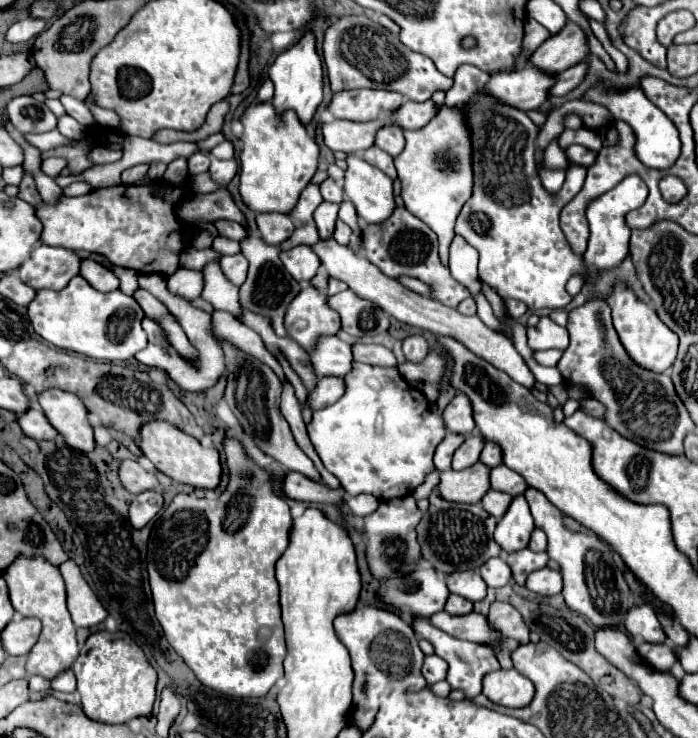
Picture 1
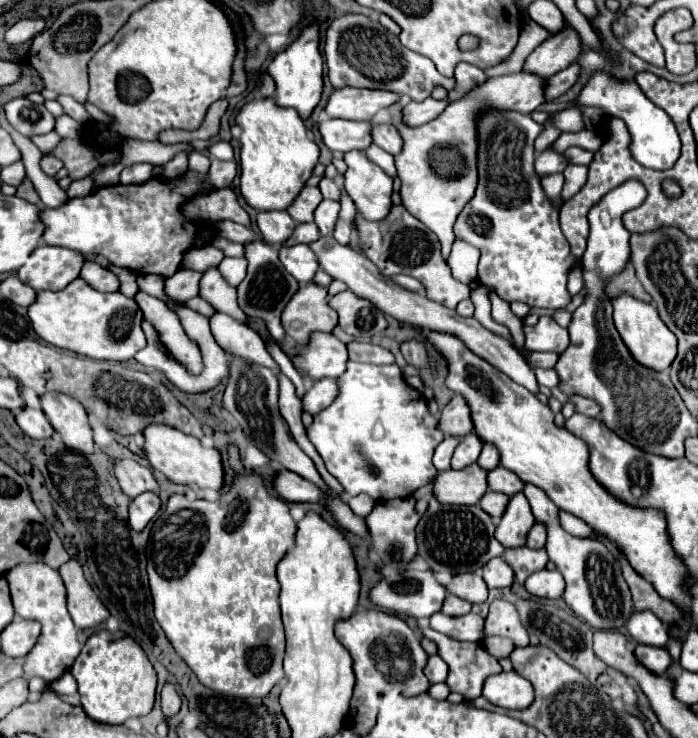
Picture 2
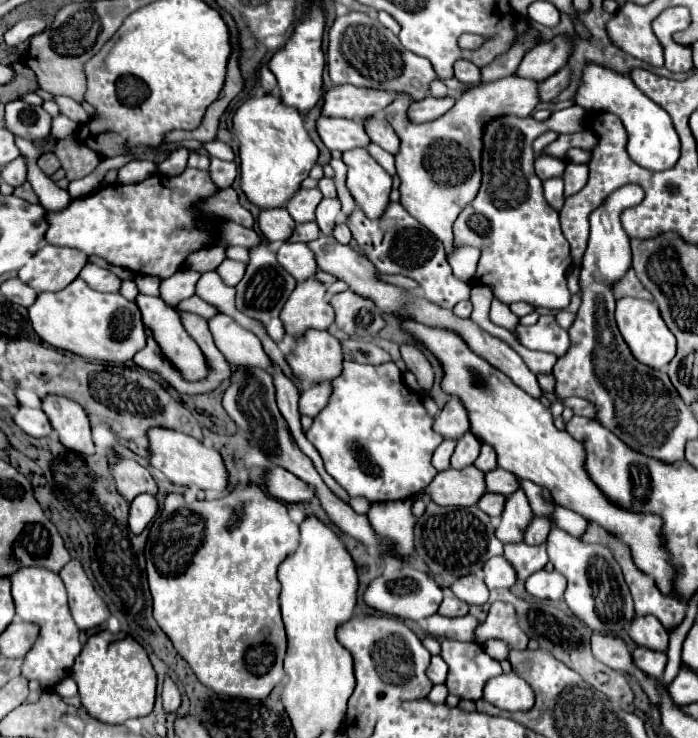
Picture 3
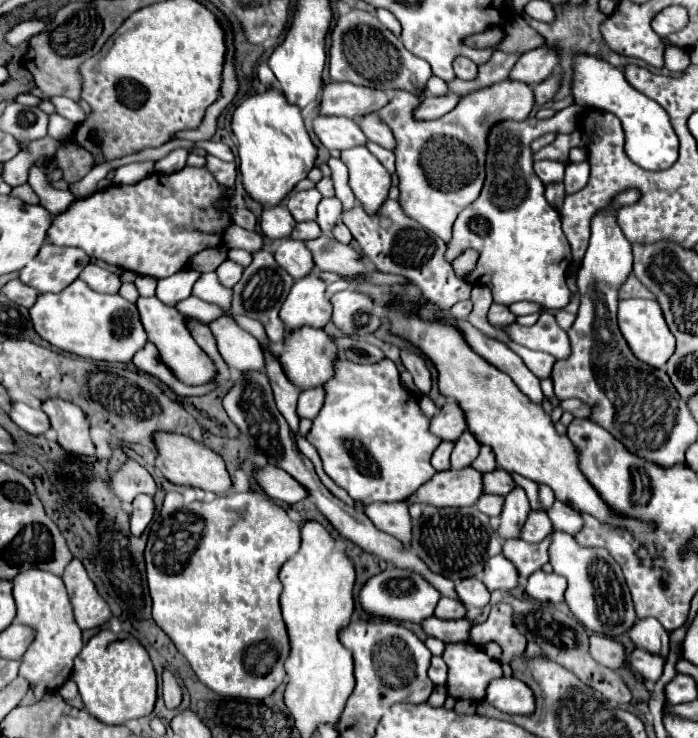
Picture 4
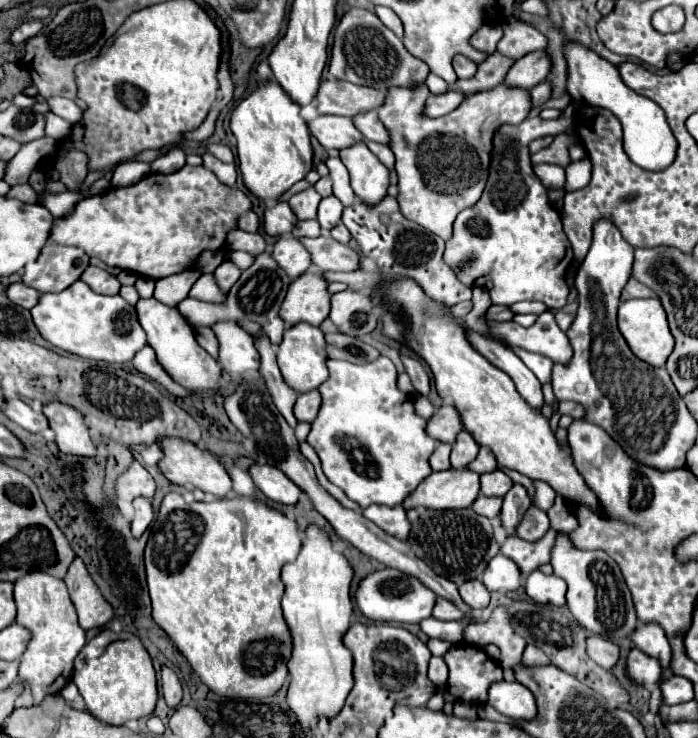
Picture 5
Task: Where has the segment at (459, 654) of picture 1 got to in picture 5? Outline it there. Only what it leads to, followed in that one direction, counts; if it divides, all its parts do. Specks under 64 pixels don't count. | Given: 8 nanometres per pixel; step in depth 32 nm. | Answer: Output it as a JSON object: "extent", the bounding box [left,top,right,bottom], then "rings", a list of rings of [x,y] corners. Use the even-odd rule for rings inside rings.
{"extent":[444,646,502,704],"rings":[[[454,646],[444,660],[450,668],[448,692],[460,702],[486,704],[490,686],[502,680],[500,662],[476,646]]]}

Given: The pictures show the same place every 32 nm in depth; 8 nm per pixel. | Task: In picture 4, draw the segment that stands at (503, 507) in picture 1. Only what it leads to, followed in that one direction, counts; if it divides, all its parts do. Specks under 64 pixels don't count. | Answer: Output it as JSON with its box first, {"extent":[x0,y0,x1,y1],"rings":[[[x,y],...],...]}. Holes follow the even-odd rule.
{"extent":[474,494,504,518],"rings":[[[482,494],[474,506],[476,506],[482,514],[486,514],[486,516],[492,518],[492,516],[500,516],[502,504],[504,504],[504,498],[502,498],[502,496],[488,496],[488,494]]]}

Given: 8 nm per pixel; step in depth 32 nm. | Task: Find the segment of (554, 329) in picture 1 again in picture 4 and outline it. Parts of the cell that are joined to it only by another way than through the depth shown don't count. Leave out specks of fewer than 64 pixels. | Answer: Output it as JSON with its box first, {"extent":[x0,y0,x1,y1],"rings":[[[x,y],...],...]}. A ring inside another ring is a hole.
{"extent":[500,314,570,360],"rings":[[[540,314],[538,322],[530,328],[524,328],[520,324],[508,324],[500,326],[516,344],[522,344],[536,352],[548,352],[556,360],[564,360],[570,354],[570,342],[566,332],[556,324],[552,314]]]}

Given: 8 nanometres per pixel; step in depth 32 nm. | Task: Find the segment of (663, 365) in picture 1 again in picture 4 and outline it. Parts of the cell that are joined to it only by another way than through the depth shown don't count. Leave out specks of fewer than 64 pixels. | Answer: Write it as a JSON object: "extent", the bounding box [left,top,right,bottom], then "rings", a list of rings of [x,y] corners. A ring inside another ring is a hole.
{"extent":[617,300,674,368],"rings":[[[620,300],[617,311],[617,322],[624,340],[628,342],[634,356],[642,362],[646,362],[652,368],[664,368],[668,358],[674,352],[674,336],[666,326],[664,314],[660,310],[660,304],[656,300]]]}

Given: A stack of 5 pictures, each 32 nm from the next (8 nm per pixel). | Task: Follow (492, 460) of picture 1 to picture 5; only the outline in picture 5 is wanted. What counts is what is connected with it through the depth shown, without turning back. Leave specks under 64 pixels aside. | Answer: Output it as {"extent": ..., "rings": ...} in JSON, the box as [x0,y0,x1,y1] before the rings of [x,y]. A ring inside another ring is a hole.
{"extent":[468,448,496,474],"rings":[[[480,448],[478,456],[468,464],[468,470],[476,472],[476,474],[484,474],[484,472],[492,472],[496,470],[496,458],[492,458],[492,452],[488,448]]]}

